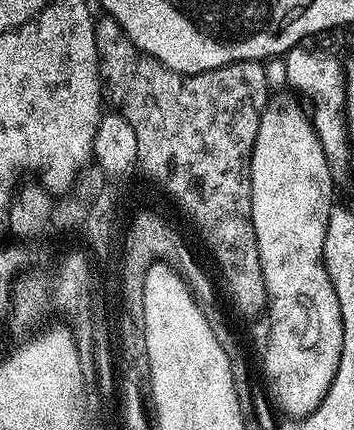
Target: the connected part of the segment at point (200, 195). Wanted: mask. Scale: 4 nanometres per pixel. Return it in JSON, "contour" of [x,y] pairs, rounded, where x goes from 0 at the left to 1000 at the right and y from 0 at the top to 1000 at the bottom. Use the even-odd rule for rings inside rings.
{"contour":[[[288,37],[266,53],[266,81],[271,84],[271,121],[277,123],[277,172],[288,179],[288,216],[297,235],[311,237],[331,263],[373,288],[373,307],[384,312],[384,344],[390,347],[390,386],[412,393],[412,405],[435,423],[449,423],[497,467],[514,477],[514,488],[548,514],[554,533],[571,542],[571,553],[582,560],[588,579],[605,588],[605,600],[616,607],[616,619],[627,626],[627,637],[638,644],[638,656],[650,663],[650,693],[661,700],[661,712],[695,740],[718,740],[729,728],[754,719],[751,709],[751,660],[746,656],[746,633],[734,586],[729,584],[729,551],[718,537],[712,516],[712,428],[706,426],[706,374],[723,335],[726,307],[734,298],[740,263],[751,258],[757,240],[766,235],[763,181],[751,174],[749,151],[740,144],[658,144],[641,153],[624,153],[607,163],[579,163],[562,172],[500,172],[480,163],[452,140],[441,140],[429,128],[412,126],[339,65],[339,56],[316,40]]]}

